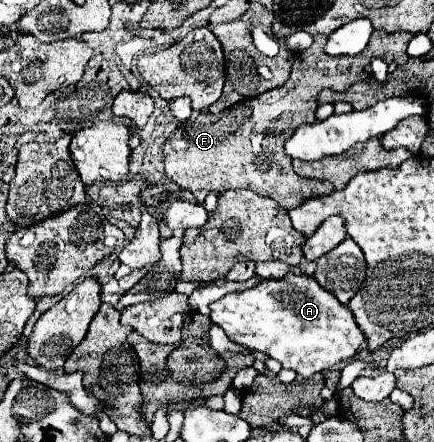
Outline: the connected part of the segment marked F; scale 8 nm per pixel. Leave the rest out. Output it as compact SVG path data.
M316 35L318 43L314 43L310 49L302 51L296 55L290 79L274 91L266 91L254 99L242 101L238 105L232 105L216 115L212 113L196 113L188 121L184 121L166 141L164 145L164 167L166 167L166 177L178 183L182 189L188 189L194 197L196 203L202 203L208 193L224 193L228 189L250 189L262 197L270 197L278 201L284 209L294 209L308 201L310 197L322 197L332 193L330 183L322 181L308 181L292 173L292 159L284 153L284 141L292 137L296 127L304 123L312 123L316 119L316 109L318 109L318 93L322 89L332 89L332 91L346 91L350 85L358 81L358 73L368 71L370 59L362 59L362 55L354 57L330 57L324 53L324 45L320 43L320 35Z

